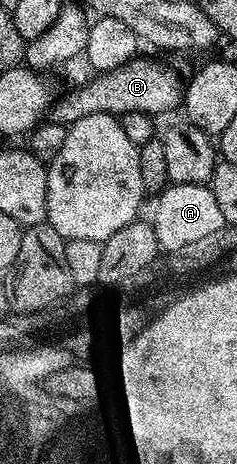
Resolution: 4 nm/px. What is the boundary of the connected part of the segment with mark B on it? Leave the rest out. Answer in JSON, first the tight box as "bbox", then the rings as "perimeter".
{"bbox":[49,57,183,125],"perimeter":[[[135,57],[126,64],[110,72],[101,72],[94,79],[82,86],[75,94],[60,96],[49,110],[49,121],[58,125],[73,125],[78,119],[92,114],[111,113],[123,115],[130,111],[142,111],[159,115],[181,104],[183,96],[182,79],[177,73],[164,66],[156,65],[150,59]]]}

